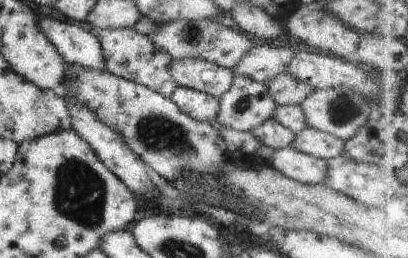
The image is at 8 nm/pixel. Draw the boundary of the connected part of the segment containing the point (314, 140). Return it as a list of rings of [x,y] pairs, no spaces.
[[[307,126],[296,134],[290,147],[328,161],[344,155],[344,143],[342,139],[336,138],[334,135]]]

